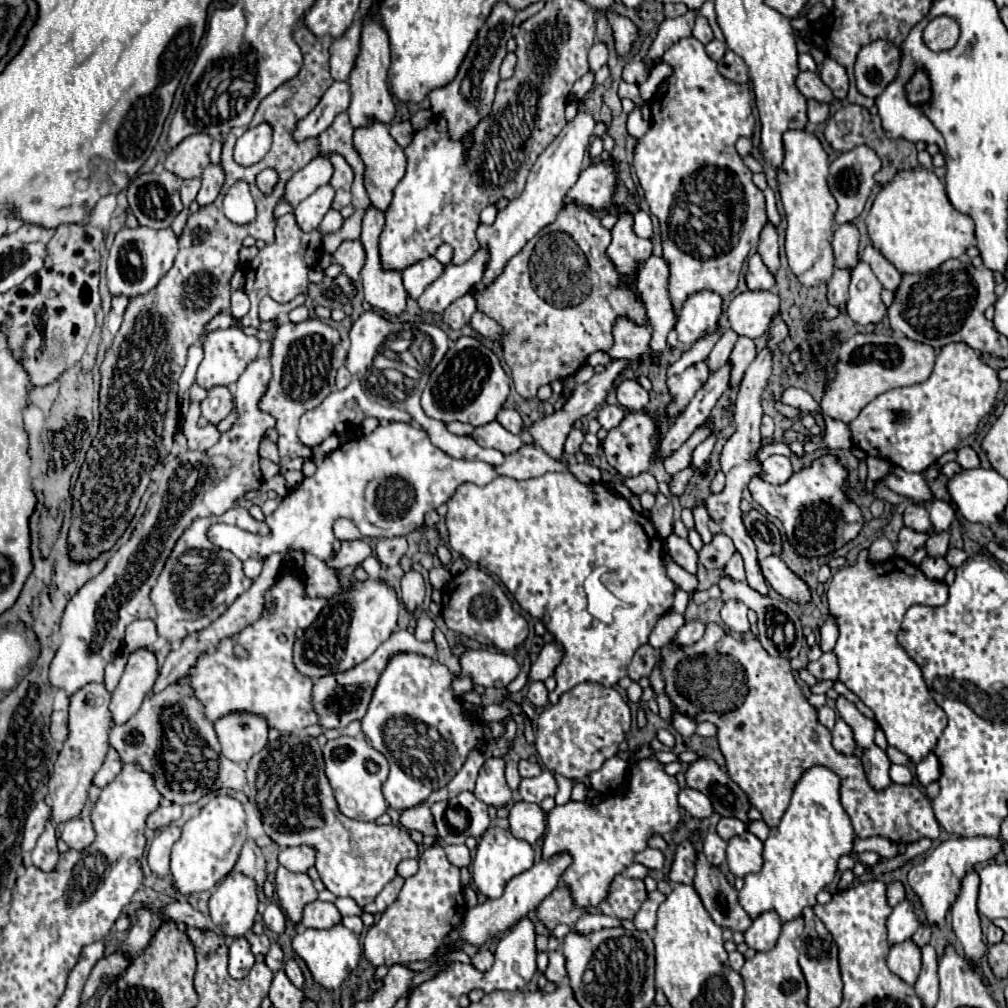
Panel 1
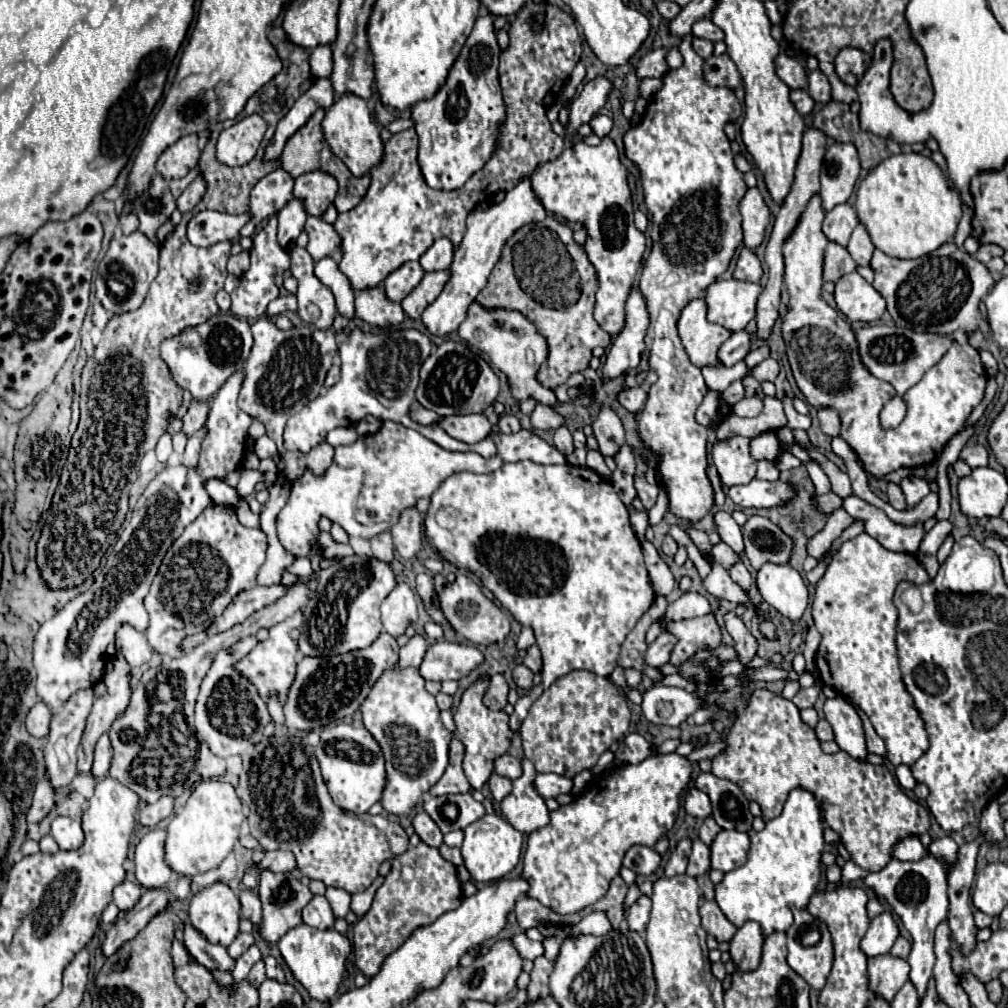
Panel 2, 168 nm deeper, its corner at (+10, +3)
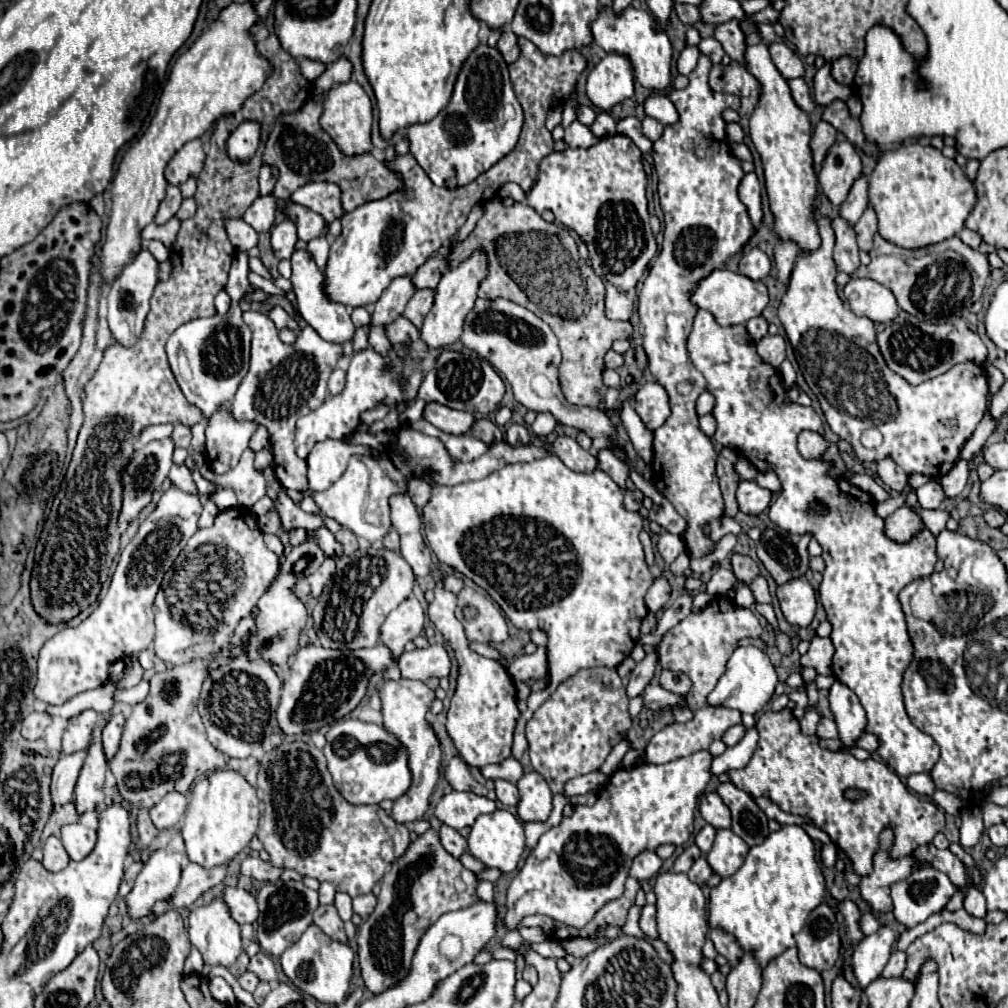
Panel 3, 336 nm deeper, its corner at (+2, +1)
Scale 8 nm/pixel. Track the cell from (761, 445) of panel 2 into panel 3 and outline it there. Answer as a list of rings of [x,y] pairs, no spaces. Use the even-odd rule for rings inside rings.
[[[700,309],[688,337],[688,355],[704,375],[708,391],[716,397],[712,415],[716,419],[714,439],[736,449],[758,471],[774,471],[782,483],[782,499],[770,505],[770,521],[788,533],[810,533],[824,549],[824,579],[820,601],[834,631],[830,635],[836,653],[834,677],[848,685],[866,711],[866,733],[878,737],[876,753],[900,777],[930,771],[940,757],[940,747],[912,725],[902,703],[902,675],[912,661],[912,641],[906,631],[898,593],[914,579],[930,577],[934,571],[936,537],[924,527],[908,543],[896,543],[884,533],[884,519],[876,515],[872,495],[848,479],[830,477],[832,463],[804,459],[796,449],[796,437],[804,429],[824,435],[822,419],[812,407],[786,401],[780,373],[768,365],[750,341],[744,325],[722,327]],[[812,501],[828,505],[828,515],[808,511]]]

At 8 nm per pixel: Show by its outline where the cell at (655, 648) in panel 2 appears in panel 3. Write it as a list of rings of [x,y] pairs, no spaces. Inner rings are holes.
[[[648,651],[644,661],[640,661],[636,665],[636,669],[630,673],[630,681],[626,685],[626,695],[630,699],[642,695],[644,687],[650,683],[652,675],[654,675],[654,665],[656,665],[656,651]]]

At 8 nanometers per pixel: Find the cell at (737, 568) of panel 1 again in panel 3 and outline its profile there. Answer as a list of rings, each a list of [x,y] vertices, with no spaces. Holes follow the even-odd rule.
[[[756,577],[752,583],[750,583],[750,589],[756,597],[756,603],[772,603],[772,597],[770,597],[770,591],[768,591],[768,583],[764,577]]]

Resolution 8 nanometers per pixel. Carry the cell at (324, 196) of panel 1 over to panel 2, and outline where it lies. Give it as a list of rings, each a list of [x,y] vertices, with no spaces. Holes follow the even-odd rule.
[[[292,199],[286,203],[284,209],[278,211],[278,243],[288,251],[298,235],[302,233],[304,229],[304,223],[306,223],[306,209],[302,209],[302,201],[298,199]]]

